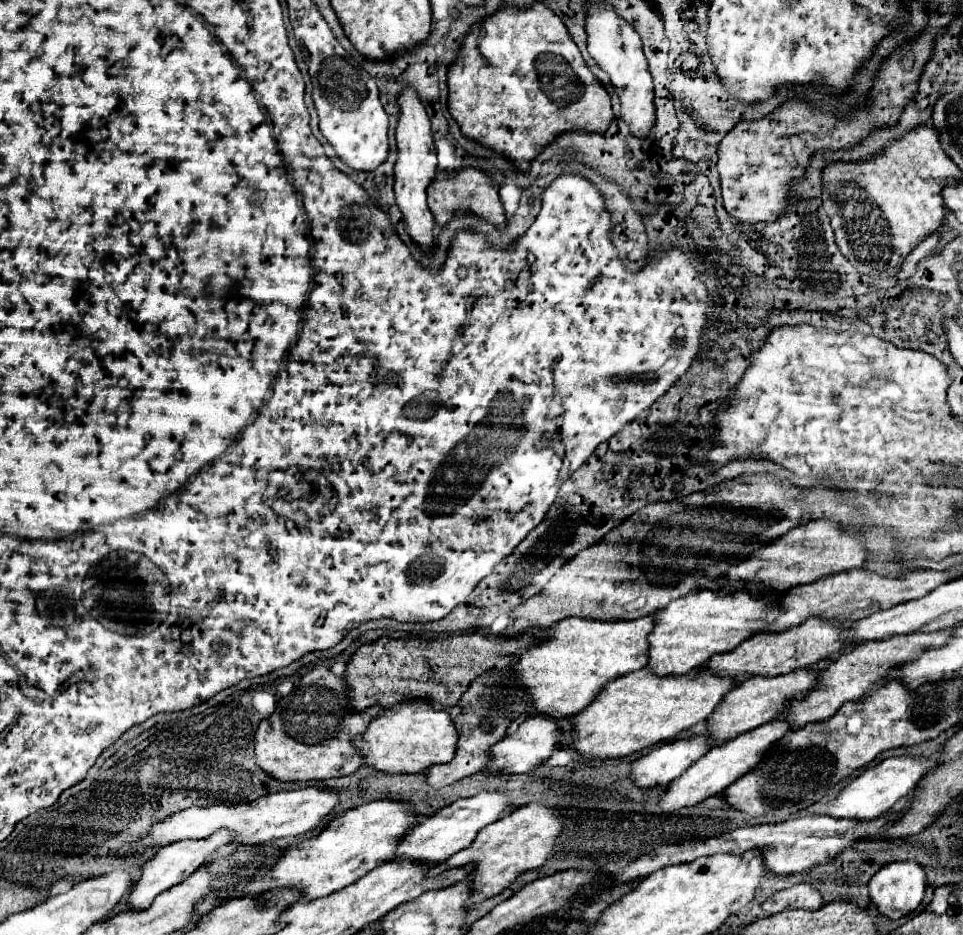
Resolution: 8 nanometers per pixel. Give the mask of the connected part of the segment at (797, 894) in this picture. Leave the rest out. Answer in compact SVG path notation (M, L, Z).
M798 883L798 885L792 885L788 889L782 889L782 891L774 893L772 897L768 897L762 903L762 909L770 911L770 913L780 913L784 909L806 909L806 911L810 909L810 911L816 911L820 907L822 907L822 897L808 883Z

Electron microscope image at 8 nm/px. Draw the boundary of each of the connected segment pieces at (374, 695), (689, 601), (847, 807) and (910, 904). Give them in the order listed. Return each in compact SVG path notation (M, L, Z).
M450 635L444 639L378 639L368 645L360 645L352 655L344 681L354 695L350 695L350 707L364 711L366 707L380 705L390 709L402 701L424 699L434 709L448 709L458 703L470 683L484 671L498 667L498 657L484 657L466 645L468 635Z
M726 581L718 593L702 589L682 599L670 601L664 609L654 613L654 629L648 635L650 659L646 667L658 677L686 675L704 665L712 655L732 651L748 637L764 631L766 625L770 625L770 621L774 621L774 617L782 613L778 605L770 607L776 597L778 593L754 597L748 593L744 583Z
M888 757L874 767L868 767L864 773L860 773L856 779L850 781L846 789L840 791L840 795L832 801L832 807L826 811L826 815L834 819L856 819L856 821L872 821L886 811L890 811L896 801L902 797L910 797L910 793L916 789L916 783L934 769L934 759L920 759L920 757Z
M914 861L884 865L868 883L870 901L888 919L900 919L920 905L924 897L924 869Z

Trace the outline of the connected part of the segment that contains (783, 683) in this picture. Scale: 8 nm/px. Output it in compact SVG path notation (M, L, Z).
M798 669L798 671L792 671L788 675L750 677L750 679L736 683L724 695L724 699L716 705L712 715L706 719L706 735L710 735L708 739L714 745L720 745L720 743L730 741L730 739L734 739L746 731L752 731L758 725L764 725L764 723L776 719L792 699L806 697L806 693L812 689L812 685L816 681L816 675L818 673L814 673L814 671Z

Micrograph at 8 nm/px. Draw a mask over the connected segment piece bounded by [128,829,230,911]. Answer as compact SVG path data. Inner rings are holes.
M220 829L214 837L210 837L206 841L188 839L188 841L178 841L178 843L172 843L168 847L158 849L140 867L140 877L134 881L134 889L132 889L130 899L128 899L128 909L132 909L132 911L148 909L152 905L152 901L156 899L156 895L168 891L170 887L174 887L178 883L182 883L188 875L192 875L196 869L200 869L200 865L204 863L204 857L208 857L210 853L224 849L224 847L230 847L230 833L226 833L226 829Z

